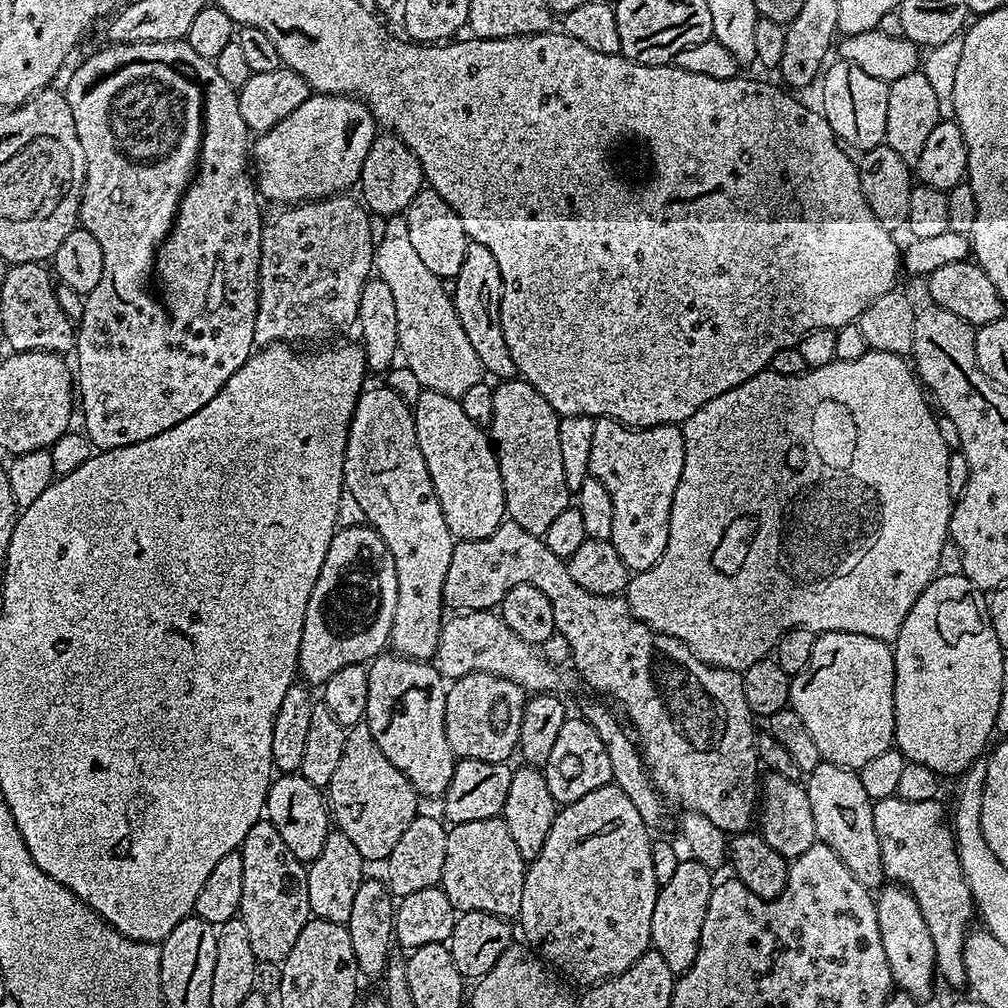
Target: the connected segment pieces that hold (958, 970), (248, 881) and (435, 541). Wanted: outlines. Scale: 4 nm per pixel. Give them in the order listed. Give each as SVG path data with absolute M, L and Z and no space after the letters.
M896 795L885 800L877 800L872 806L874 830L878 834L878 846L882 850L885 877L893 885L902 887L911 894L922 918L926 920L926 930L930 930L930 938L934 942L939 979L945 980L952 988L963 989L968 982L964 965L964 940L973 927L974 905L972 891L960 869L954 832L946 819L946 812L944 816L944 808L940 803L939 799L930 802L906 802Z
M266 818L250 826L238 851L242 858L242 902L238 919L246 926L257 961L261 965L279 965L294 950L294 941L312 916L308 873L302 861L290 854L286 842L282 842L282 834Z
M386 386L365 387L356 400L344 455L344 487L347 492L354 494L364 520L380 535L394 560L398 578L398 604L394 606L391 651L397 656L405 656L407 660L431 661L435 657L440 629L446 619L444 587L446 570L450 570L454 538L446 526L446 520L442 518L442 506L418 446L413 409Z

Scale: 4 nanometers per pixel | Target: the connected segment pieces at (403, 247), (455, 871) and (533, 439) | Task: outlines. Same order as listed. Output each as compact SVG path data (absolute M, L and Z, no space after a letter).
M401 213L385 219L382 234L378 236L373 251L373 267L375 273L384 281L392 292L396 304L396 318L398 328L398 346L403 363L417 375L423 389L446 394L448 397L460 399L470 387L481 383L484 371L466 330L462 329L462 322L458 319L456 305L452 301L451 293L439 276L436 276L423 264L410 243L408 219Z
M500 816L452 824L448 828L442 887L446 898L450 898L460 912L489 912L505 918L519 917L525 871L526 862Z
M513 378L497 383L494 388L494 418L490 439L496 449L498 466L502 474L504 511L507 519L513 520L522 530L543 537L544 531L554 523L562 510L570 507L570 493L566 486L566 474L562 470L562 445L558 442L560 416L550 402L538 394L533 384L523 378Z

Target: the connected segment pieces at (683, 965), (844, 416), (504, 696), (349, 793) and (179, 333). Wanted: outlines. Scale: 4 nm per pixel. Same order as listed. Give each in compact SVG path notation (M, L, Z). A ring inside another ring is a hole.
M691 858L681 859L670 882L659 885L654 902L654 918L650 918L651 947L670 966L673 974L683 974L698 954L698 942L702 938L702 922L706 922L706 906L710 906L710 894L714 887L713 873L702 863Z
M868 351L862 354L854 362L842 362L833 360L831 364L814 368L802 373L800 376L783 376L771 370L759 372L754 378L734 386L734 390L726 390L726 394L718 394L706 406L697 410L690 419L685 420L682 425L684 434L684 465L682 466L682 478L678 482L678 490L674 490L674 502L670 510L670 530L668 531L668 545L658 558L654 567L648 568L645 572L637 572L629 579L626 589L626 599L628 609L637 620L643 624L650 625L656 632L664 632L668 636L673 636L675 640L681 640L684 645L691 650L700 660L707 664L715 664L717 668L731 668L733 670L743 670L754 666L754 662L765 659L775 649L784 633L789 632L792 628L805 628L814 633L822 632L845 632L846 634L864 634L866 638L876 638L878 640L895 641L896 636L902 630L902 622L910 614L914 602L930 586L930 582L936 579L940 568L940 555L944 552L944 543L949 543L948 522L952 517L952 506L954 498L946 486L946 474L948 473L948 453L950 445L944 441L944 436L940 433L940 428L936 425L936 420L932 417L933 409L928 409L929 401L926 399L925 389L922 387L915 371L910 367L909 361L903 356L886 354L885 352Z
M472 672L461 680L451 681L446 691L446 738L453 757L482 762L505 763L508 755L517 751L520 723L526 693L501 676Z
M364 722L345 731L342 758L328 783L326 800L335 827L354 842L366 862L387 861L390 850L398 846L398 838L402 838L406 826L418 814L418 794L412 783L378 750L378 742L374 742Z
M187 39L140 44L113 43L106 46L106 58L108 80L104 80L82 100L80 96L67 96L84 155L84 187L78 196L78 220L86 231L98 238L98 246L102 246L102 278L98 278L98 286L84 296L84 313L75 329L74 380L78 385L78 408L84 411L82 431L93 449L102 452L146 442L146 438L154 438L178 426L178 422L186 422L190 414L198 414L198 410L202 410L210 398L220 393L222 386L226 386L228 379L252 355L256 344L254 322L260 297L262 227L261 201L258 199L257 185L250 175L250 133L240 113L237 89L231 88L222 74L218 74L215 63L194 54Z

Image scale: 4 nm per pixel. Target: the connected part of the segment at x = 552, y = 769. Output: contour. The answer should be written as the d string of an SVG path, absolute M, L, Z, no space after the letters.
M565 719L562 730L558 730L558 742L554 742L554 750L550 750L550 758L546 758L542 769L546 786L560 806L578 802L578 798L586 798L586 794L612 783L610 754L606 754L606 746L602 746L602 740L584 719L575 719Z

